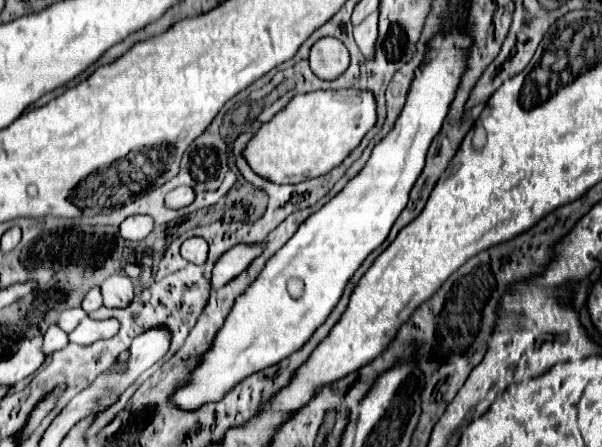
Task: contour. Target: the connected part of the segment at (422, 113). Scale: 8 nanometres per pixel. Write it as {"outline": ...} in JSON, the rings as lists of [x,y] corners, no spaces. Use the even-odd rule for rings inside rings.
{"outline":[[[451,29],[443,37],[433,37],[429,43],[431,51],[415,71],[407,103],[393,131],[375,145],[361,173],[327,205],[301,223],[297,233],[267,261],[265,269],[247,291],[235,299],[211,347],[201,355],[195,371],[191,371],[191,379],[171,395],[169,403],[173,407],[179,411],[195,411],[207,403],[221,401],[223,395],[247,379],[247,375],[263,371],[295,353],[309,341],[315,329],[325,323],[329,311],[341,299],[349,277],[359,269],[365,257],[387,239],[395,219],[405,209],[409,191],[425,165],[429,143],[439,133],[449,103],[455,97],[465,69],[465,49],[469,45],[471,39],[459,29]],[[293,277],[305,283],[301,299],[293,299],[287,293],[287,281]]]}

